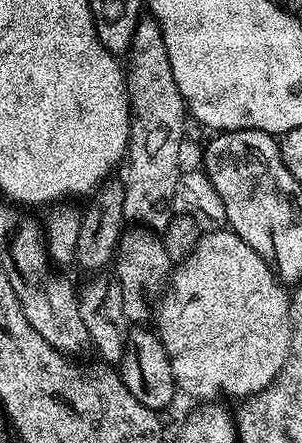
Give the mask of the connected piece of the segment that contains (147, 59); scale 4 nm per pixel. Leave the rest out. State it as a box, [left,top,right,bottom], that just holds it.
[123,16,188,232]

